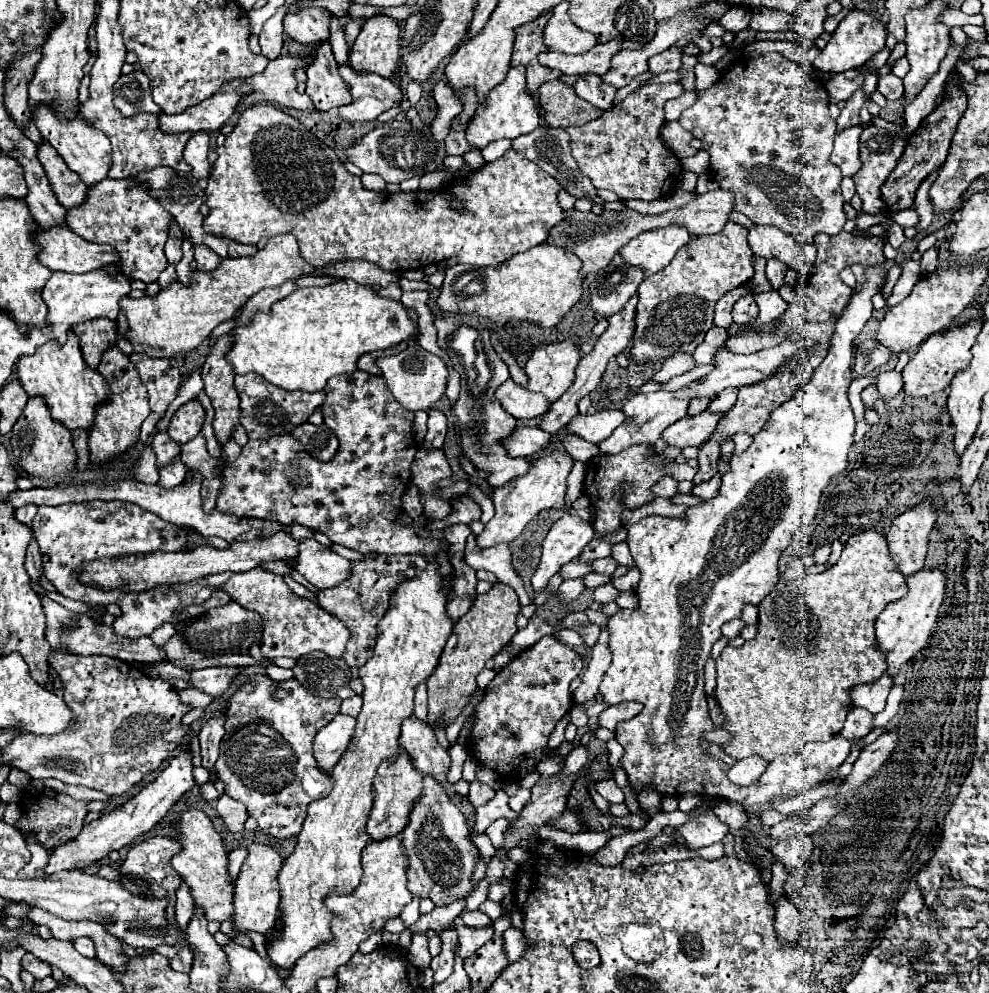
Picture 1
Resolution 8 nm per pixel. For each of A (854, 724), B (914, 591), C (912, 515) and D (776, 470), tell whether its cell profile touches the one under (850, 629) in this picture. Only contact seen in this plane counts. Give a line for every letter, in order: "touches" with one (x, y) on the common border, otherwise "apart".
A: touches (845, 720)
B: touches (875, 622)
C: touches (892, 559)
D: touches (804, 745)

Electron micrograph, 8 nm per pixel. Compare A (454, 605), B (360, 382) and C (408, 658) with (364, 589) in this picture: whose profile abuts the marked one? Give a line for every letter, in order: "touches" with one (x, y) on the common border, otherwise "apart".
A: apart
B: touches (396, 553)
C: touches (387, 610)

